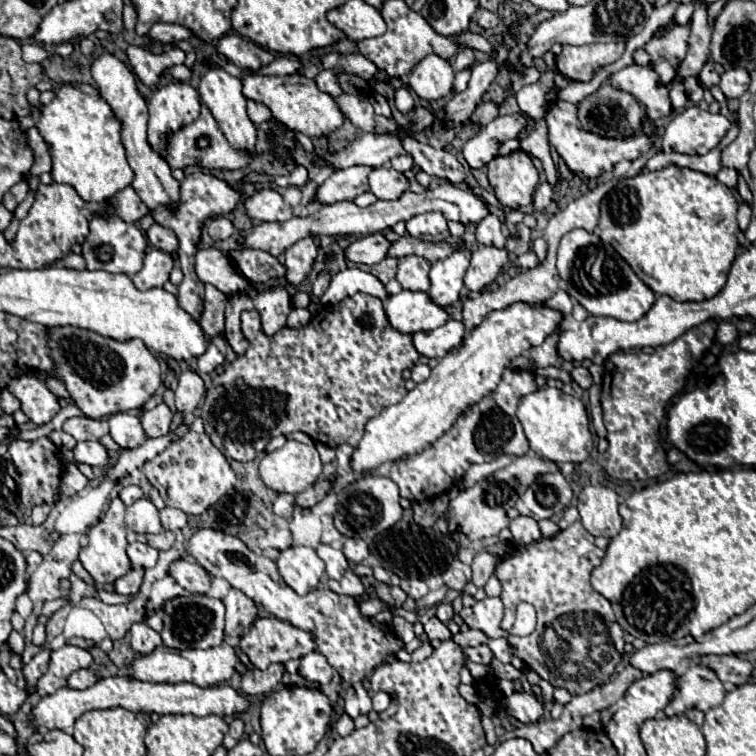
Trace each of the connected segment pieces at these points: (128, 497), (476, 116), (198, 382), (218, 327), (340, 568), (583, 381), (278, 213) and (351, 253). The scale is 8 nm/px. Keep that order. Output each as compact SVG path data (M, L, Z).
M127 486L119 492L119 498L125 502L125 506L131 506L135 500L143 498L143 490L139 486Z
M481 102L477 106L477 110L473 112L473 122L477 122L477 124L483 126L483 124L491 122L495 116L497 116L497 106L491 104L491 102Z
M181 372L179 386L175 390L175 406L179 412L189 414L193 412L205 396L203 380L195 372Z
M205 284L205 308L201 314L200 324L207 336L219 336L224 331L227 302L227 294L217 290L213 284Z
M319 544L319 546L315 548L315 552L317 552L317 556L325 562L325 566L327 566L327 576L333 578L333 580L341 580L343 574L345 574L345 570L349 568L347 558L343 556L343 552L341 552L341 550L335 550L335 548L327 546L327 544Z
M577 366L573 372L571 372L571 376L573 376L573 380L581 386L581 388L591 388L591 384L593 384L593 380L591 380L591 374L589 374L589 370L587 368L583 368L583 366Z
M257 190L243 204L251 218L257 218L263 222L285 222L295 216L293 208L275 190Z
M369 234L365 238L359 238L345 250L345 258L351 262L361 264L377 264L381 262L389 252L391 242L383 234Z

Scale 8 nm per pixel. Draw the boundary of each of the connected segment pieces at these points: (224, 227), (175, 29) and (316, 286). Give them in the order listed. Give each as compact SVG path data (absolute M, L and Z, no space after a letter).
M213 218L207 224L207 232L213 242L219 242L219 240L227 240L229 236L233 236L235 228L227 218Z
M153 24L153 28L147 34L151 40L161 42L161 44L171 44L175 40L187 40L191 36L191 32L187 32L187 28L179 26L179 24Z
M323 270L323 272L319 272L317 274L317 280L313 282L313 298L319 298L327 288L329 288L329 284L331 284L331 274L327 272L327 270Z

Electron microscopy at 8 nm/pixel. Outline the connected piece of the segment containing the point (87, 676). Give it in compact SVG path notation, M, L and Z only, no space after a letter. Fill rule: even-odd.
M77 670L67 678L67 686L73 690L83 690L83 688L95 684L95 680L97 680L97 676L91 670Z

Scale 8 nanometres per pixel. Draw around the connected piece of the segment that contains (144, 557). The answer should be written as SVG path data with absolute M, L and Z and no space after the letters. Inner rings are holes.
M131 540L127 546L127 556L133 566L141 568L153 568L157 564L157 550L149 544L143 544L139 540Z

